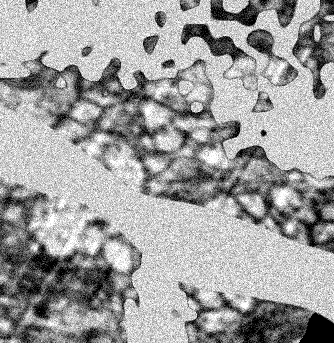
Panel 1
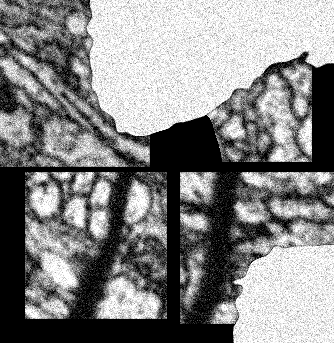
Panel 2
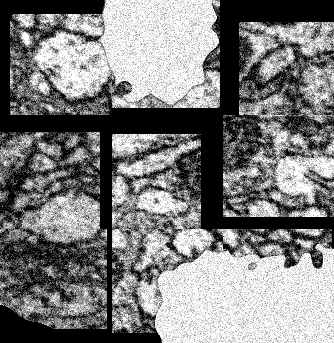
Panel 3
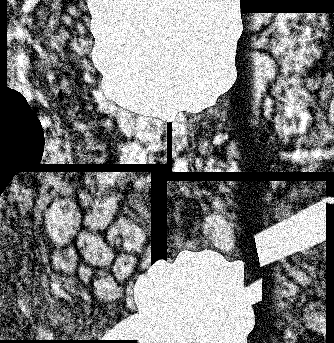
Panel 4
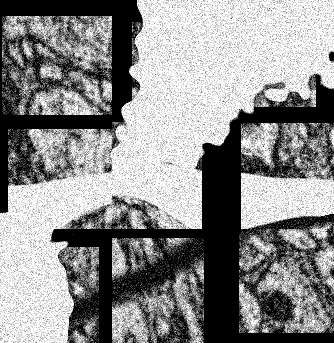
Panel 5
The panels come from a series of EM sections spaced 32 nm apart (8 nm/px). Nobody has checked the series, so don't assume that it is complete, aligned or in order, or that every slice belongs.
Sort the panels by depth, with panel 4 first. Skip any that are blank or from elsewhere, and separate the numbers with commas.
4, 2, 1, 5, 3

